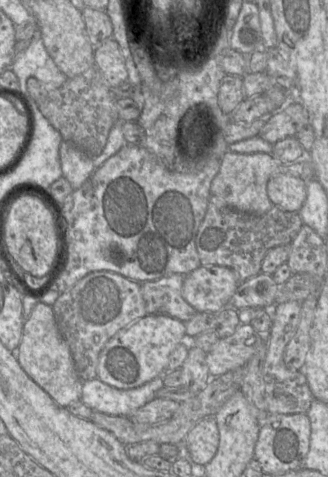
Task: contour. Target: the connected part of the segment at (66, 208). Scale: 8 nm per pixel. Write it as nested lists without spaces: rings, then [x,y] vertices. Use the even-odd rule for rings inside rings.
[[[125,144],[96,168],[83,185],[74,190],[61,204],[62,215],[67,221],[68,253],[53,289],[63,293],[87,274],[95,271],[115,272],[143,283],[159,280],[171,274],[188,275],[200,267],[196,237],[208,208],[211,183],[220,169],[222,159],[209,158],[211,151],[198,158],[204,159],[201,169],[180,173],[168,170],[143,146]]]

